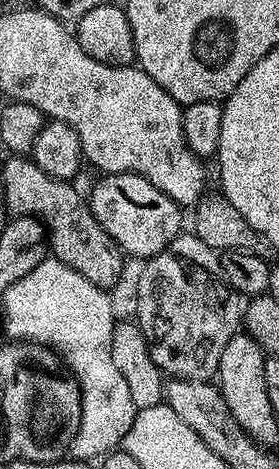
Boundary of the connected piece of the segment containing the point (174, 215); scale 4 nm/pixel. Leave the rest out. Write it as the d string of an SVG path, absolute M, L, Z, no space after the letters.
M129 171L118 175L102 174L100 178L93 192L88 192L87 202L95 221L107 229L126 256L138 255L138 260L144 261L159 254L176 235L182 234L182 208L171 201L167 193L155 189L151 181L132 175Z

